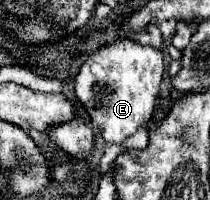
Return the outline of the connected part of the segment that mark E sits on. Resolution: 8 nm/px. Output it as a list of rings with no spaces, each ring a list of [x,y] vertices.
[[[117,39],[85,59],[75,75],[75,95],[101,129],[103,139],[121,145],[139,127],[151,123],[163,71],[163,51],[151,45],[139,45],[131,39]]]

